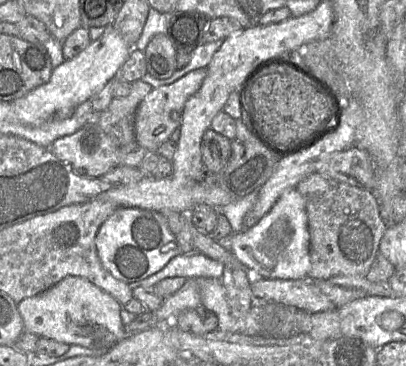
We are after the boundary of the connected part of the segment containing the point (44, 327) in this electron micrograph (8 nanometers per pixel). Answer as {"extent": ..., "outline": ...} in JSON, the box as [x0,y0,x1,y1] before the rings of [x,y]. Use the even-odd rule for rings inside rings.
{"extent":[18,276,128,349],"outline":[[[67,276],[49,289],[23,299],[18,303],[18,310],[25,331],[34,333],[39,337],[53,339],[69,345],[80,345],[89,349],[111,349],[128,336],[120,317],[121,306],[112,296],[86,278]]]}

